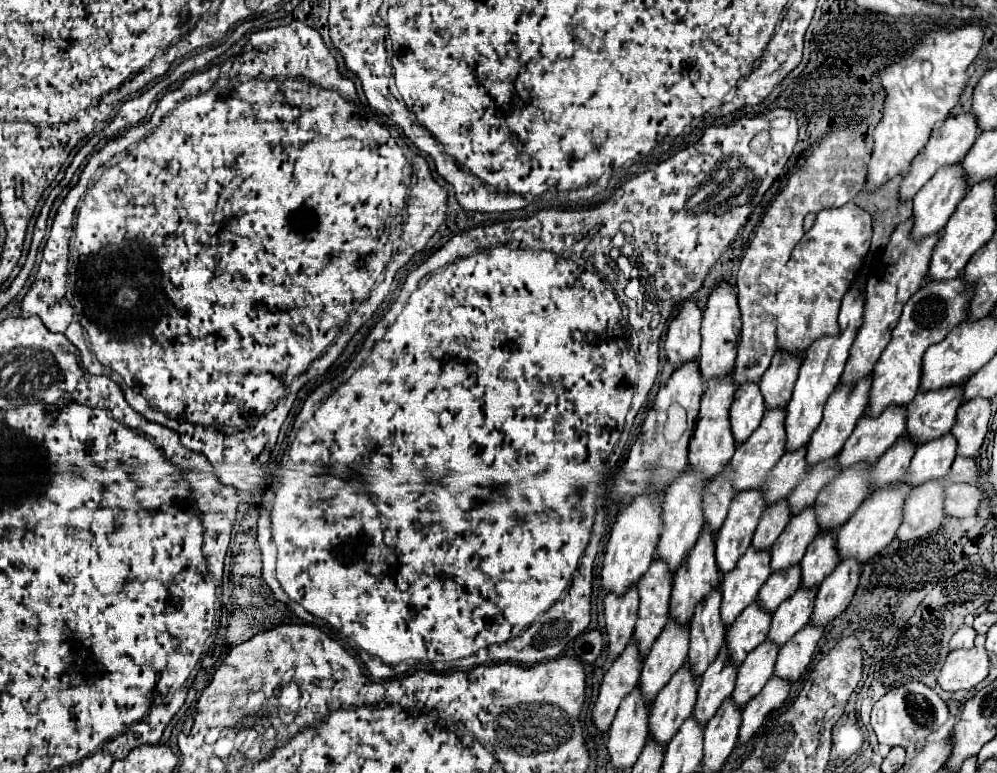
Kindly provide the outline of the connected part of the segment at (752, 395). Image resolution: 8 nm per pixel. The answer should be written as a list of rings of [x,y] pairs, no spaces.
[[[746,384],[740,386],[740,390],[736,390],[734,402],[730,406],[730,426],[738,444],[744,444],[750,438],[750,434],[760,426],[764,412],[766,408],[758,384]]]

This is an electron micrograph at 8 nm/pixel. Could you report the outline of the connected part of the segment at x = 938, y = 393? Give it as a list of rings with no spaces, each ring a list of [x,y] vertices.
[[[950,386],[950,390],[934,390],[930,394],[918,392],[914,402],[910,402],[906,412],[906,436],[916,444],[930,442],[934,438],[942,438],[950,432],[956,422],[956,410],[962,404],[962,386]]]

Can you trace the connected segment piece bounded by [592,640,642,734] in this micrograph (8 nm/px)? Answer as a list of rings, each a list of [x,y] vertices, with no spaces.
[[[632,640],[626,646],[626,650],[606,670],[604,680],[600,684],[598,700],[592,708],[592,722],[600,734],[608,732],[620,702],[636,688],[640,678],[640,666],[642,666],[642,662],[638,660],[640,660],[640,654]]]

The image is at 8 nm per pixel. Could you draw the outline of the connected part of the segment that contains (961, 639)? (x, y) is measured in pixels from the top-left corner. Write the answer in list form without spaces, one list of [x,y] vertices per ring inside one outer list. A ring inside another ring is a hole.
[[[962,626],[952,638],[950,638],[950,650],[958,650],[958,648],[970,648],[974,644],[974,638],[976,638],[976,632],[974,628],[968,628],[968,626]]]

